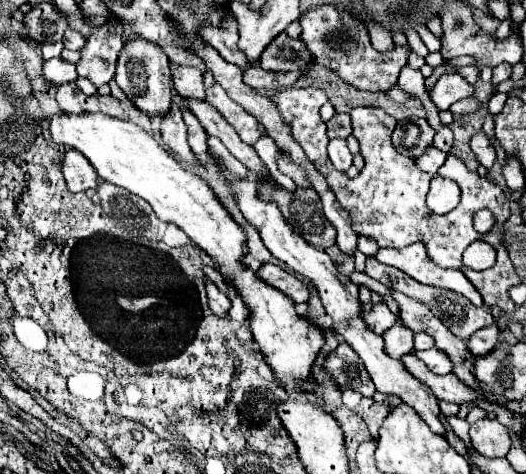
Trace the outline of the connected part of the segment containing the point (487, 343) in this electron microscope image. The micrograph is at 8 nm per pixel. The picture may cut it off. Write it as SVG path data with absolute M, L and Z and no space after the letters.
M498 307L491 308L491 314L493 314L493 324L489 324L487 328L475 332L475 336L469 338L469 350L475 352L475 356L487 356L489 352L493 352L493 348L499 344L499 334L501 334L501 328L497 324L499 316L501 316L501 310Z

